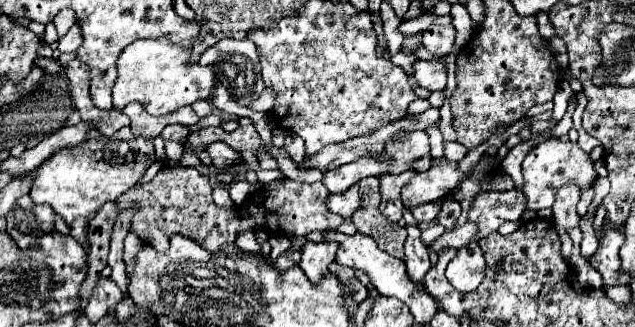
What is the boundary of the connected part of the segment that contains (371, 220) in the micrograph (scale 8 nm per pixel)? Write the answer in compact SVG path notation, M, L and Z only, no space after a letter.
M375 176L363 178L359 182L361 208L351 216L353 224L359 232L371 236L383 252L389 252L395 258L403 258L403 242L407 238L407 230L401 224L387 222L383 214L379 214L379 180Z

